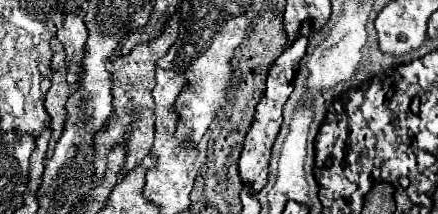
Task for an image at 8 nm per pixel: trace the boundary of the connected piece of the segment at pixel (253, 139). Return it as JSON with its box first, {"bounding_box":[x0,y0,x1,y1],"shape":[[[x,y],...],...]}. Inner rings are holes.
{"bounding_box":[239,22,311,194],"shape":[[[305,22],[301,26],[301,32],[299,36],[295,38],[295,42],[285,48],[285,52],[271,64],[269,68],[269,76],[267,76],[267,90],[265,90],[265,96],[261,98],[261,102],[257,104],[257,112],[255,112],[255,120],[245,136],[245,146],[243,146],[243,152],[241,152],[241,158],[239,158],[239,176],[241,176],[241,182],[245,186],[249,186],[255,194],[263,190],[263,186],[267,184],[267,168],[269,168],[269,156],[271,156],[271,148],[273,148],[273,142],[279,134],[279,126],[281,126],[281,108],[283,104],[287,102],[291,90],[293,90],[293,76],[295,76],[295,68],[297,64],[301,62],[301,58],[305,56],[305,48],[307,48],[307,42],[309,42],[309,32],[311,32],[311,26],[309,22]]]}

